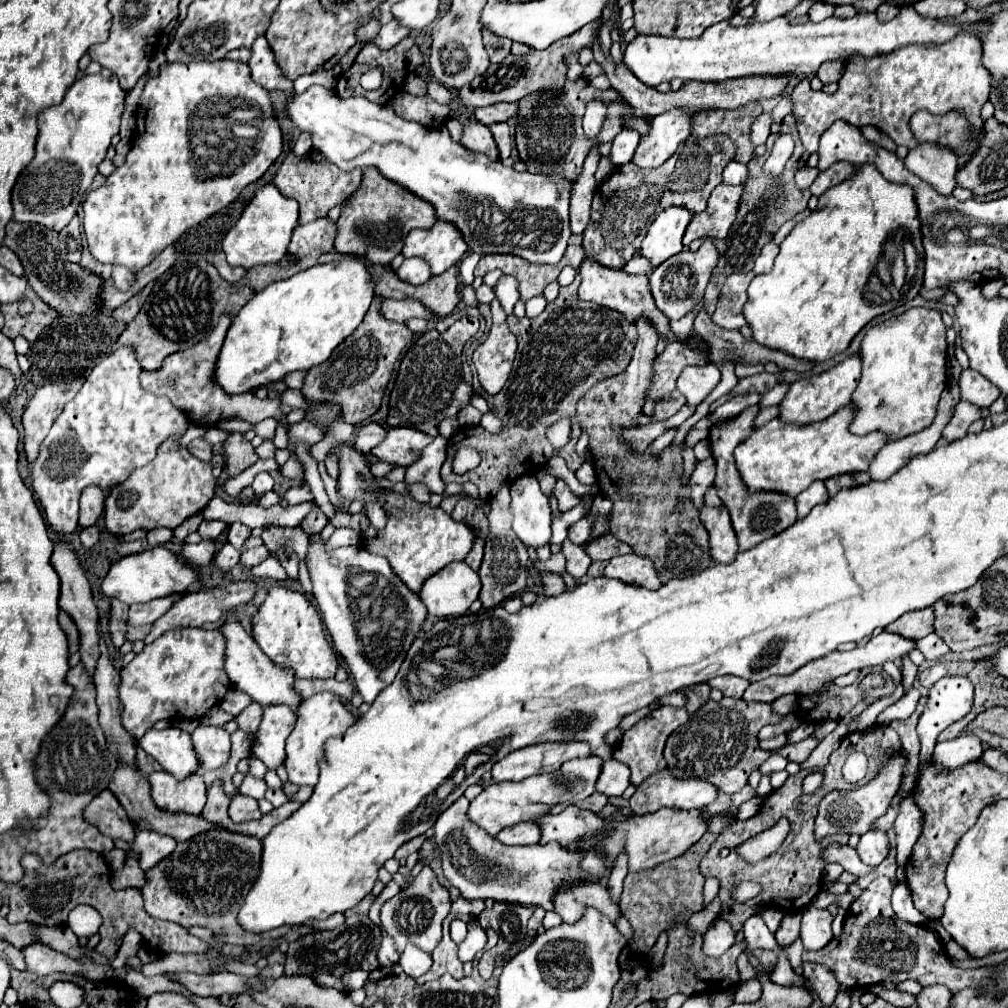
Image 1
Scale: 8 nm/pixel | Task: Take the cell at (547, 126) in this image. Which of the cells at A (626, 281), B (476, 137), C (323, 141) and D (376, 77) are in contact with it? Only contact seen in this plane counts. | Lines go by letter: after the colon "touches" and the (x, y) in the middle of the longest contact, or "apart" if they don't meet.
A: apart
B: apart
C: touches (551, 174)
D: apart

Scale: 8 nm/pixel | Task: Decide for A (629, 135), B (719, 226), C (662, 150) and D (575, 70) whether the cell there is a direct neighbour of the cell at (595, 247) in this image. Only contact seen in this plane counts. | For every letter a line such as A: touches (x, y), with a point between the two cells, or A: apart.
A: touches (622, 164)
B: touches (709, 196)
C: touches (664, 161)
D: apart

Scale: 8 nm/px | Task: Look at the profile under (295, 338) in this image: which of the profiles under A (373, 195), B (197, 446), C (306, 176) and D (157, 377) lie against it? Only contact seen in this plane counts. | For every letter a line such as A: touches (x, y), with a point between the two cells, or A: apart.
A: touches (357, 255)
B: apart
C: apart
D: touches (213, 368)

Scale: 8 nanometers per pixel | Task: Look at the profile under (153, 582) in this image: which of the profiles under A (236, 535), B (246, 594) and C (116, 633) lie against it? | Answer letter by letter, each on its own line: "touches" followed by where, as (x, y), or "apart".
A: apart
B: touches (187, 592)
C: touches (119, 601)

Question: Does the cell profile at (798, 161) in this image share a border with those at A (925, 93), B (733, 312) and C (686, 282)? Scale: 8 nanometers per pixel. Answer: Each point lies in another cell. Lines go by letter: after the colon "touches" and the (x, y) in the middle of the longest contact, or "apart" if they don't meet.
A: touches (795, 125)
B: touches (722, 285)
C: touches (713, 268)

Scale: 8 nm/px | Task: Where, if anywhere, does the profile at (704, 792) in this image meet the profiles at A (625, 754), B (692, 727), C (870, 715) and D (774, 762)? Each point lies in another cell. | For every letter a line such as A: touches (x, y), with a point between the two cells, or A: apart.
A: touches (650, 775)
B: touches (692, 778)
C: apart
D: apart

